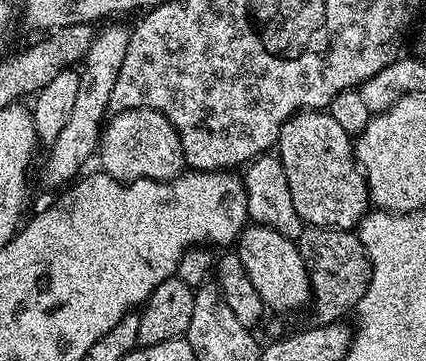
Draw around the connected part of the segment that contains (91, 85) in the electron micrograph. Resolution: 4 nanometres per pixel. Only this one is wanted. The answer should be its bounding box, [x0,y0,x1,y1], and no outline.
[44,24,131,186]

